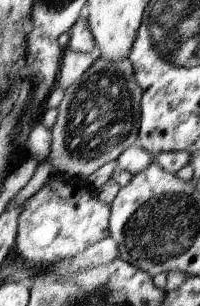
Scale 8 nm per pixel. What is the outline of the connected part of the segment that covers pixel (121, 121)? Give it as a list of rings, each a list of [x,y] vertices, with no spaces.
[[[100,56],[72,86],[65,90],[62,102],[57,108],[57,120],[50,129],[52,142],[49,158],[58,175],[87,179],[107,162],[116,161],[124,150],[135,144],[139,135],[140,103],[143,92],[136,82],[134,73],[133,64],[129,59],[119,63]]]

